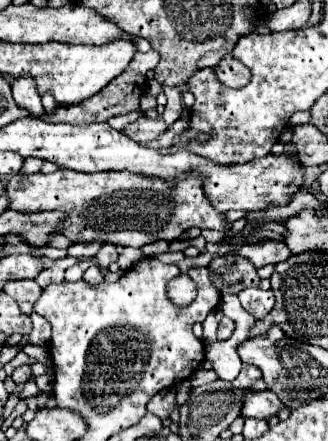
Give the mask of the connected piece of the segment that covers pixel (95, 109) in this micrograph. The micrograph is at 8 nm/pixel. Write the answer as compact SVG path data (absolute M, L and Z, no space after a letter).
M150 49L148 53L140 53L136 51L134 59L128 63L128 67L116 77L112 79L112 83L108 83L108 87L104 87L104 91L100 91L100 95L94 95L92 99L86 99L84 103L76 103L74 107L56 107L56 111L52 115L42 115L40 119L48 121L48 123L70 123L70 125L88 125L88 123L104 123L110 117L116 115L126 115L130 111L138 109L138 101L144 93L146 87L146 73L152 71L160 61L160 55L156 55L154 49Z

